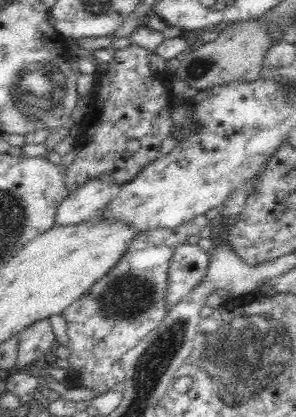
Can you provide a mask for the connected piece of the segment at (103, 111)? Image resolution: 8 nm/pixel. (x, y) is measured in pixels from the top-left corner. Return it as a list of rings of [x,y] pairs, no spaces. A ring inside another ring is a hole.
[[[130,43],[126,47],[116,49],[113,53],[113,59],[103,69],[101,74],[103,85],[101,85],[100,90],[90,95],[91,117],[82,123],[81,133],[75,141],[77,157],[69,167],[66,167],[66,185],[70,193],[75,191],[77,187],[81,187],[85,179],[101,174],[107,174],[116,185],[123,185],[139,175],[143,166],[155,161],[161,155],[159,152],[161,143],[163,143],[163,139],[170,136],[172,127],[172,121],[168,114],[171,99],[169,98],[169,91],[163,85],[162,75],[153,73],[147,66],[149,53],[150,50],[147,48]],[[131,139],[139,139],[139,149],[130,151],[127,148],[127,143]]]

